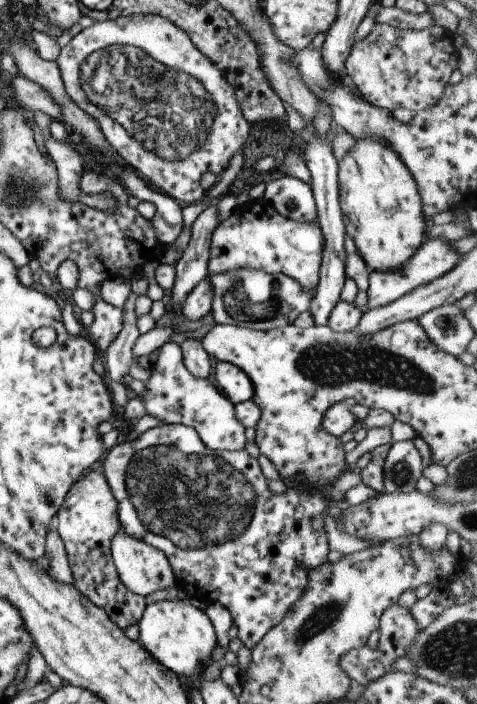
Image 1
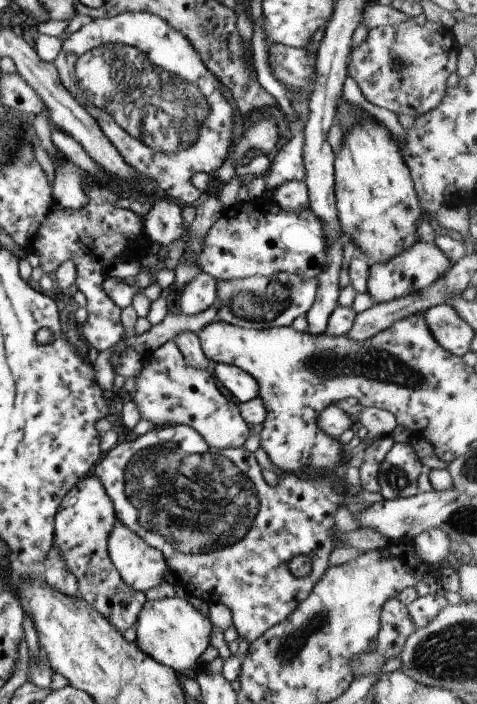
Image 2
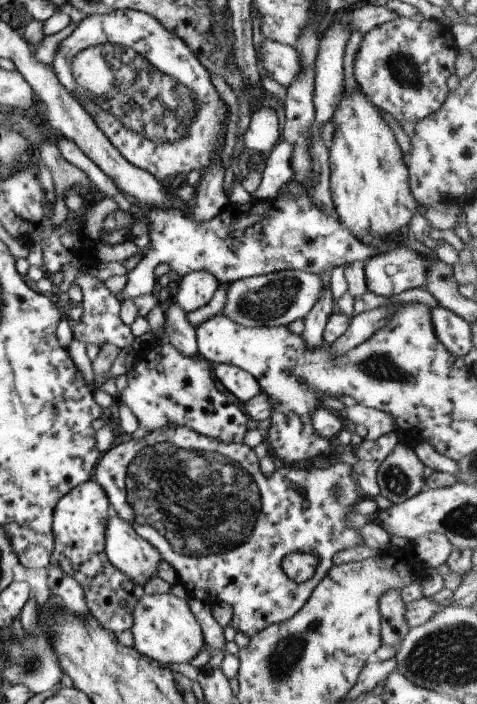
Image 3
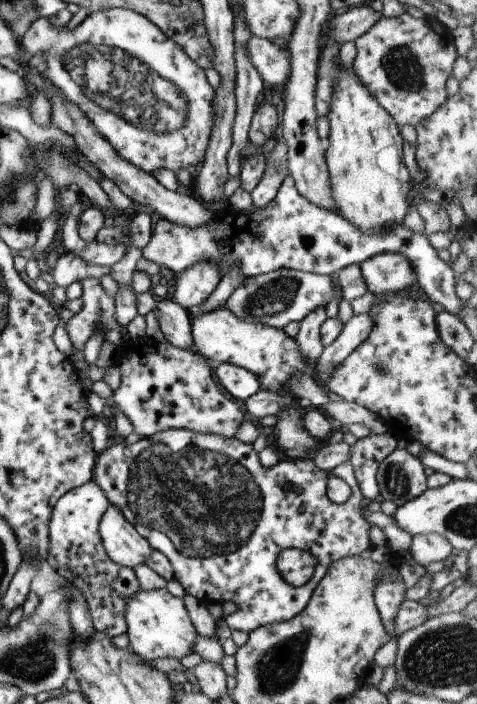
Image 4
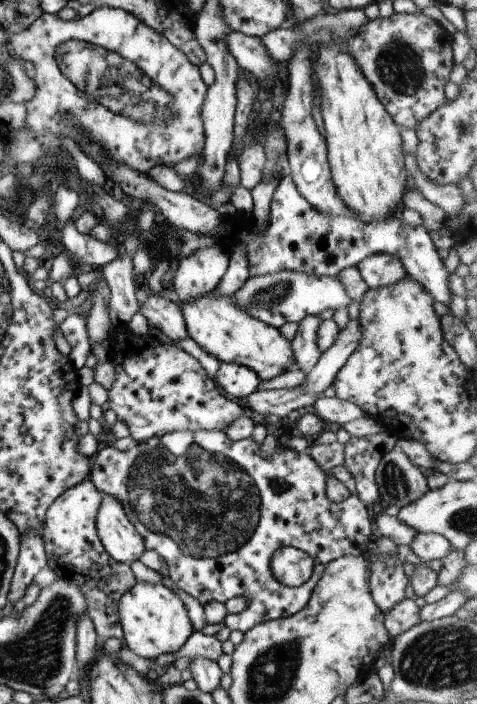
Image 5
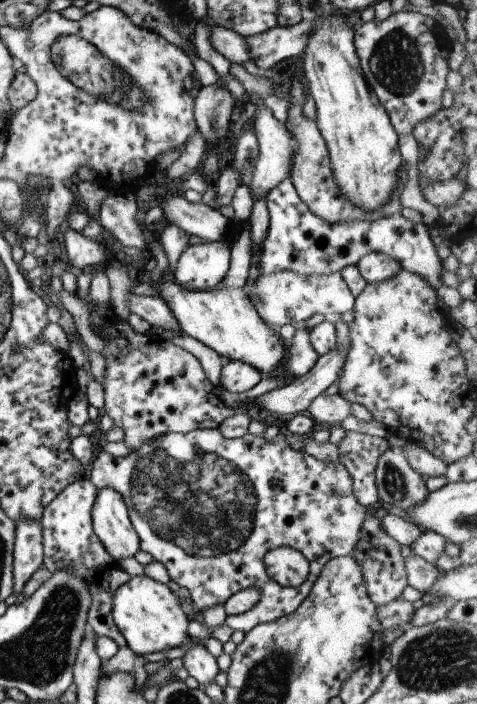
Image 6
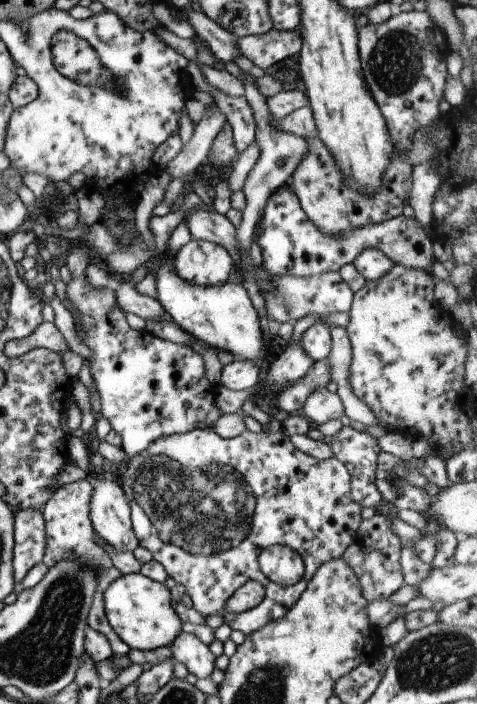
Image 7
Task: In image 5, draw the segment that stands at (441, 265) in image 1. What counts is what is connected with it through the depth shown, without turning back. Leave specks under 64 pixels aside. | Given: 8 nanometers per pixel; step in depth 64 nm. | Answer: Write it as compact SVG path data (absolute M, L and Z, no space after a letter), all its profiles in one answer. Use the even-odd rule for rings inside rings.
M388 253L368 256L360 264L357 264L357 267L368 288L374 288L374 290L392 286L392 284L400 282L402 278L409 276L399 257Z

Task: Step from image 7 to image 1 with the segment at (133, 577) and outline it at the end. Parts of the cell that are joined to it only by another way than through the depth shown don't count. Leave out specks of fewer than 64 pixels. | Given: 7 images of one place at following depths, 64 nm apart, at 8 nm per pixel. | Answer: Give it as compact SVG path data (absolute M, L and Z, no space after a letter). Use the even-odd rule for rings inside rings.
M164 600L146 605L138 621L139 642L168 670L178 676L201 677L213 661L212 652L218 645L216 633L208 615L186 600Z

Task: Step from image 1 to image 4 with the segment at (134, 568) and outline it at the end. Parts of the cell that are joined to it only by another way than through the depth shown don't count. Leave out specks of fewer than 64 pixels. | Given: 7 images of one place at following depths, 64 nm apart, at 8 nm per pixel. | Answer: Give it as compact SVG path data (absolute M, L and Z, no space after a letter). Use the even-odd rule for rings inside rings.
M112 504L100 520L100 536L108 558L124 568L145 564L154 551L148 540Z

